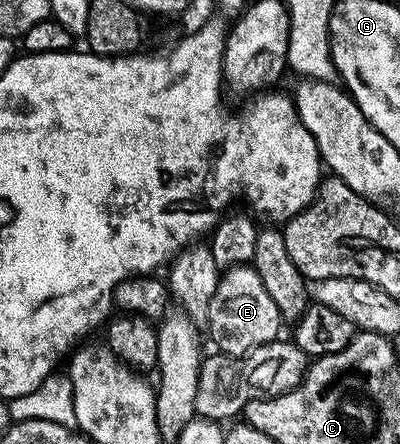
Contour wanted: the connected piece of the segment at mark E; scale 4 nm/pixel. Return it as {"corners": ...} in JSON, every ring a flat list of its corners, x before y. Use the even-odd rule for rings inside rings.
{"corners":[[251,265,231,267,220,272,209,306,207,330,218,352,223,355,246,355,252,347,271,343,282,334,281,311,271,301,263,277]]}

